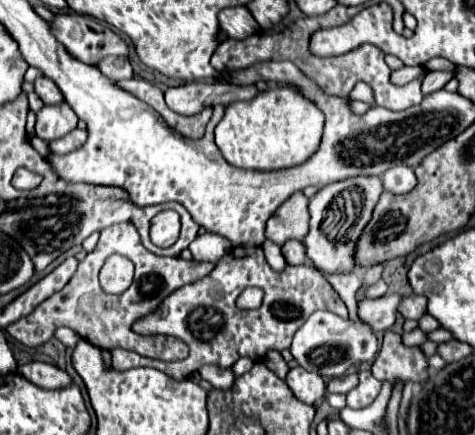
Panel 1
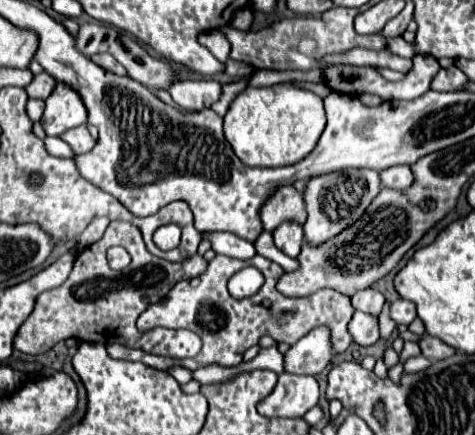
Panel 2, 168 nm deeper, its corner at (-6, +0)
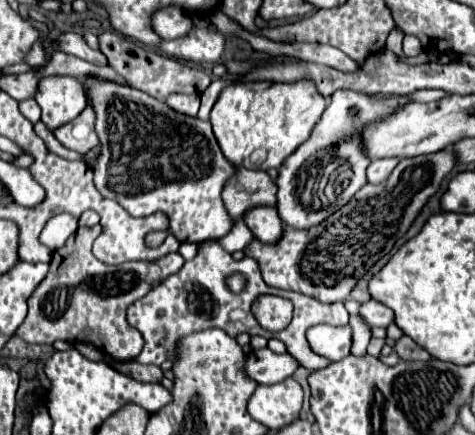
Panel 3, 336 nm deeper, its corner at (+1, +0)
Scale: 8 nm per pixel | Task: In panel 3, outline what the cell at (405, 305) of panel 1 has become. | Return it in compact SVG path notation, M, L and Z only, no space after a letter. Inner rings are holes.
M372 299L360 305L360 315L370 327L388 327L392 323L392 311Z

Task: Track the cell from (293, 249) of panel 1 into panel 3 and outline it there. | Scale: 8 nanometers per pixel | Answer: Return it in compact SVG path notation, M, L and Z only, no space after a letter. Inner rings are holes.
M252 207L244 213L244 223L248 225L248 229L254 233L254 237L258 237L264 243L272 243L280 239L282 233L282 221L278 217L278 213L274 211L274 207Z

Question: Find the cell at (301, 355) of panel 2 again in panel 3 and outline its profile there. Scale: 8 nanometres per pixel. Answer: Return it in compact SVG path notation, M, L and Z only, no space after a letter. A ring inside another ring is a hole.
M254 349L246 355L244 361L246 377L258 385L274 385L278 381L284 381L298 367L300 363L294 361L292 355L276 355L270 349Z

